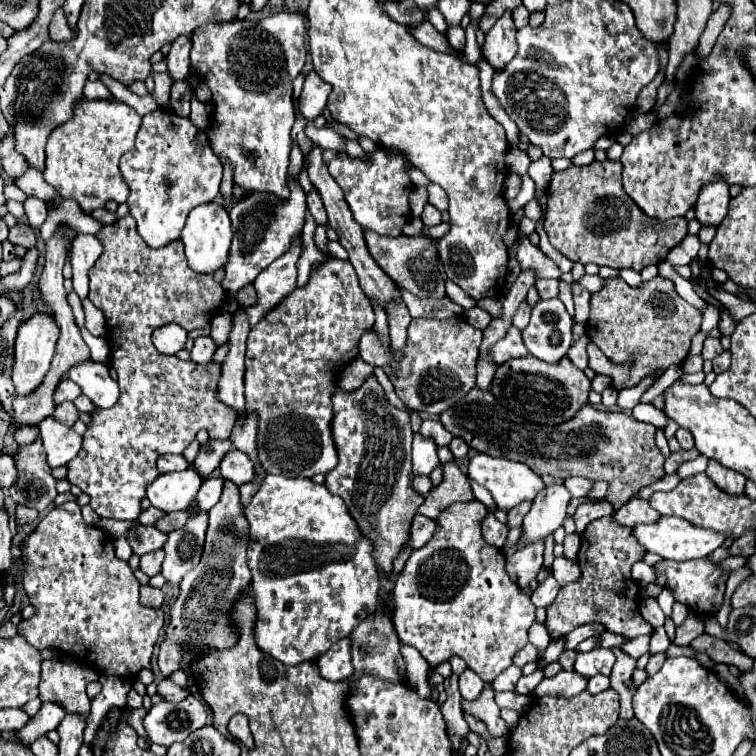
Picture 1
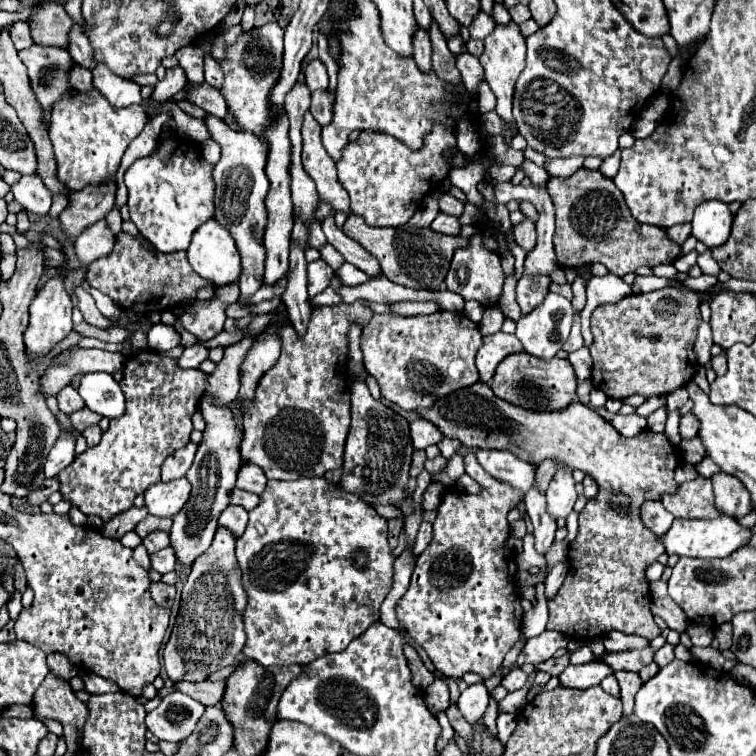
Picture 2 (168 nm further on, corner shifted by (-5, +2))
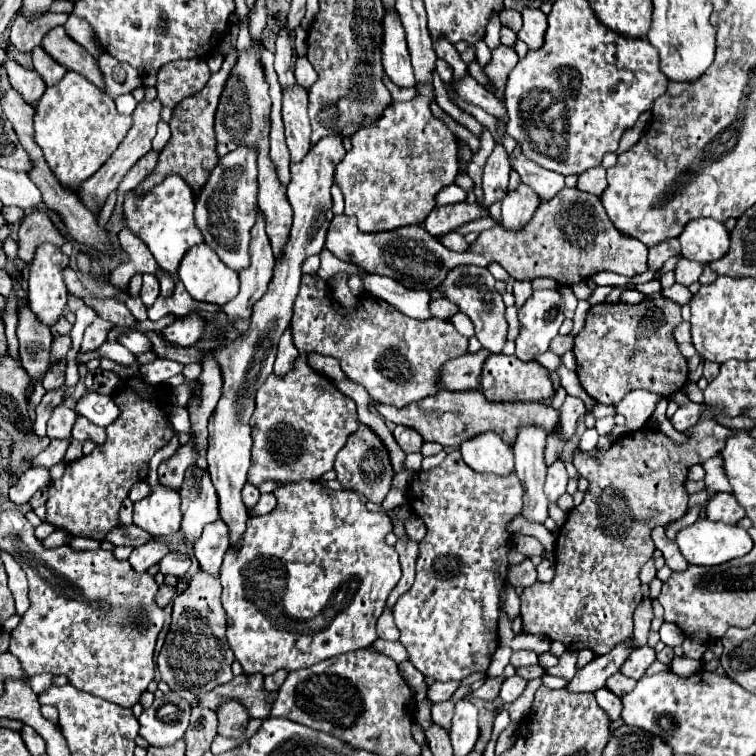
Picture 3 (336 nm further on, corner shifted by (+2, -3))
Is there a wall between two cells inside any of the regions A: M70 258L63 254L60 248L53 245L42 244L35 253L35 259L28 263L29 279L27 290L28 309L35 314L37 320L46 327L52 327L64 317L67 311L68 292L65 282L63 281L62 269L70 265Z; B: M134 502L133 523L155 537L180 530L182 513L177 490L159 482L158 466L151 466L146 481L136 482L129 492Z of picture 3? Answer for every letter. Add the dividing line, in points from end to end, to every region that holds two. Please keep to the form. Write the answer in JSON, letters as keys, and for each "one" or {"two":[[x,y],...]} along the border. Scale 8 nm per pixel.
{"A":"one","B":{"two":[[146,481],[149,492],[134,502]]}}

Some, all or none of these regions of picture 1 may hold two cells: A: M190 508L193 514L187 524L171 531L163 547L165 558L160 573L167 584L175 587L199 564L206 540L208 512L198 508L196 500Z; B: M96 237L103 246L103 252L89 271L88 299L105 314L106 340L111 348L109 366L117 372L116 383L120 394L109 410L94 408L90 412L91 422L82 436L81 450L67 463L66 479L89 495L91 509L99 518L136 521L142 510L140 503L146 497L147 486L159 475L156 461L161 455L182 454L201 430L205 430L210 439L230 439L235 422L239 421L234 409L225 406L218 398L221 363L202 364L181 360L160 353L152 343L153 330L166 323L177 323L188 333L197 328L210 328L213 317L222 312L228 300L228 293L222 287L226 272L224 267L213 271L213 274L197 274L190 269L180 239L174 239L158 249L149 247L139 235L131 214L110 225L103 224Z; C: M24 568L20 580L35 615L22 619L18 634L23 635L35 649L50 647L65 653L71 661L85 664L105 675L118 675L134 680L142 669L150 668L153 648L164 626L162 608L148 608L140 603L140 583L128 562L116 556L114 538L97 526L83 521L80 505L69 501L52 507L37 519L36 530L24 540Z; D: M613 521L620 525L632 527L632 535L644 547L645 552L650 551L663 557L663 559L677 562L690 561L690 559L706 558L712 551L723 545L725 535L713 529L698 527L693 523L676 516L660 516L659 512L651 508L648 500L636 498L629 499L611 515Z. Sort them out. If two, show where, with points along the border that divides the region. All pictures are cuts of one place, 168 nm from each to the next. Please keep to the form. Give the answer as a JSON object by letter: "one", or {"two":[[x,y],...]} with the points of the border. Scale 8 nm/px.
{"A":"one","B":"one","C":"one","D":{"two":[[659,515],[655,522],[638,523],[632,527]]}}

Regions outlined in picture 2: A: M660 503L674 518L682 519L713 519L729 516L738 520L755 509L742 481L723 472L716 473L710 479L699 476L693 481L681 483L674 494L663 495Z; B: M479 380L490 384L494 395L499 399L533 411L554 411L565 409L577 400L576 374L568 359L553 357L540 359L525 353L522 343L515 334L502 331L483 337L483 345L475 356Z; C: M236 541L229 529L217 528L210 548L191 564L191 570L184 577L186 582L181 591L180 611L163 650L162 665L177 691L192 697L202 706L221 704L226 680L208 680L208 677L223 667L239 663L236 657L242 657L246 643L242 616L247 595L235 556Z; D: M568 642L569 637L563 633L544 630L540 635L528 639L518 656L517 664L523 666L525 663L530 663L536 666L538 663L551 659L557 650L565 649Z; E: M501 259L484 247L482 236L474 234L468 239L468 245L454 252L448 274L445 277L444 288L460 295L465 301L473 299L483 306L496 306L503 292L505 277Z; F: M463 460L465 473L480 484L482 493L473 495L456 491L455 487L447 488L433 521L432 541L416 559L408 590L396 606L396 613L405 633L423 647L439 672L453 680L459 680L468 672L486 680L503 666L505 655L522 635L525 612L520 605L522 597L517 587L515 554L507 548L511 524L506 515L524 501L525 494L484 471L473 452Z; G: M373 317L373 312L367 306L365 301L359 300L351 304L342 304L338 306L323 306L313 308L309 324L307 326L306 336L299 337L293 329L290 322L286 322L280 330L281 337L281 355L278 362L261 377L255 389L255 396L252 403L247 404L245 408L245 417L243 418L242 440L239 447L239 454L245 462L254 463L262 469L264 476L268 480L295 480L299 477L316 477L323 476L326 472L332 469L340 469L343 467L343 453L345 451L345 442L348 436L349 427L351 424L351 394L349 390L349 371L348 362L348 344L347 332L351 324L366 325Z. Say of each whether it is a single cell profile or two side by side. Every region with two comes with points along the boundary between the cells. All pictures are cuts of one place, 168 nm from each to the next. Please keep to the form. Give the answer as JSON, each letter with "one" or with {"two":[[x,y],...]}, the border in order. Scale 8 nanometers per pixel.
{"A":{"two":[[710,479],[713,492],[713,506],[721,515]]},"B":{"two":[[523,350],[512,352],[506,356],[497,365],[489,382]]},"C":{"two":[[207,680],[199,682],[179,680],[175,683]]},"D":"one","E":"one","F":"one","G":"one"}

